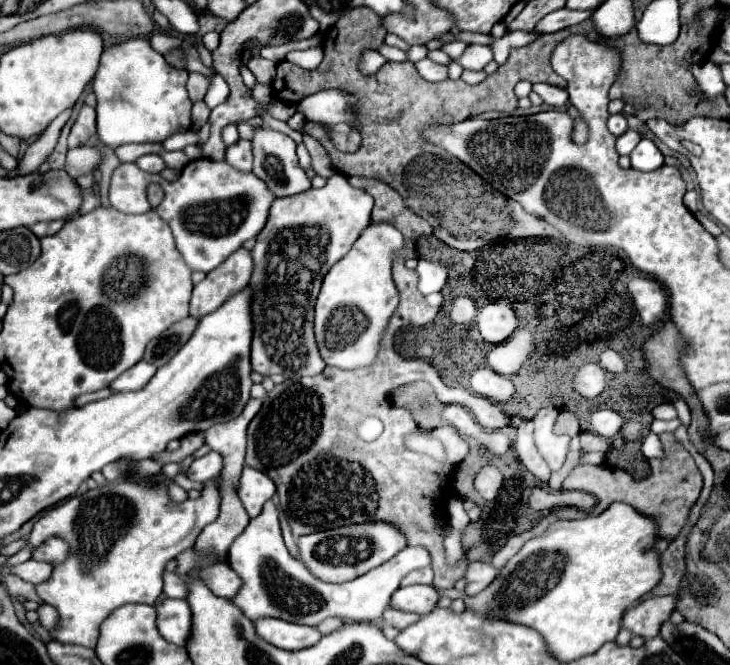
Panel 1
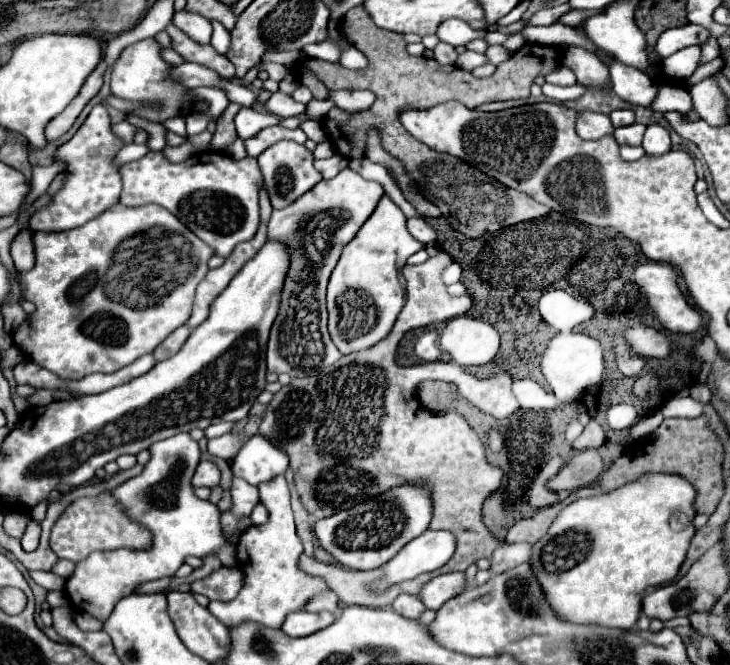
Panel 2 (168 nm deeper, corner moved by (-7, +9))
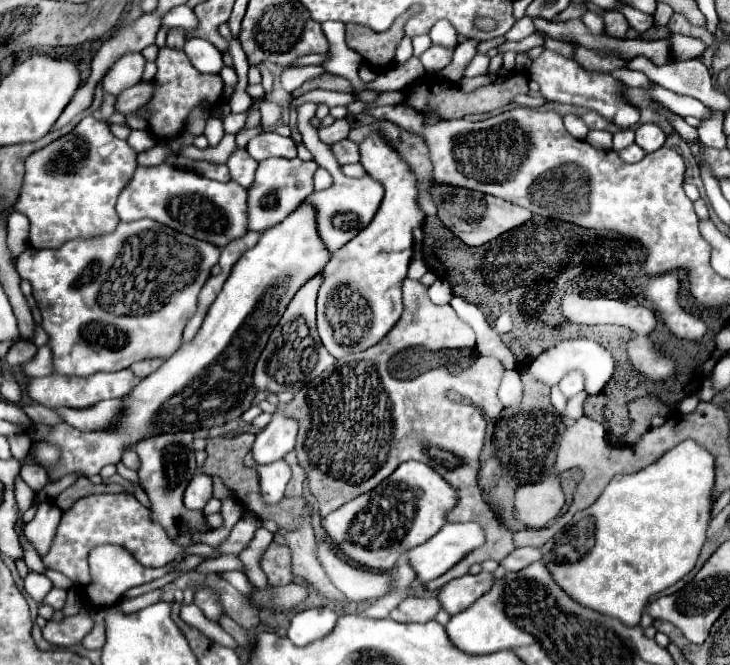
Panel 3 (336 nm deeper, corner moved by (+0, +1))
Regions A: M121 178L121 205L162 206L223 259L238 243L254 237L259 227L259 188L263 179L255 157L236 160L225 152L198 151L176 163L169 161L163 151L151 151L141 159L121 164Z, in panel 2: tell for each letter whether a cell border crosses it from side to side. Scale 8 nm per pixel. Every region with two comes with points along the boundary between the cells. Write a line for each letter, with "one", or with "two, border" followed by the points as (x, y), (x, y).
A: one

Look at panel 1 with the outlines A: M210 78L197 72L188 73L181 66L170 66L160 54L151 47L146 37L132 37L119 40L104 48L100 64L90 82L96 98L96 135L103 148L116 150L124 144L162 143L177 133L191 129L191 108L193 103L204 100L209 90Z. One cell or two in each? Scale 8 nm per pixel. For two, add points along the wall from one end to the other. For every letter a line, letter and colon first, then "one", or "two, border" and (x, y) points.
A: two, border (188, 73), (184, 87), (192, 103)

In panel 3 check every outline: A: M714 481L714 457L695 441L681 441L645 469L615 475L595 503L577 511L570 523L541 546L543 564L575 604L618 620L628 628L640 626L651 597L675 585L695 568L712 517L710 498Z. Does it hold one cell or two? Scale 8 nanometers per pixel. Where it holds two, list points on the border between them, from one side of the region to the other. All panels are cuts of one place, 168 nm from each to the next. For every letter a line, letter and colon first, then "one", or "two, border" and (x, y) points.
A: one

